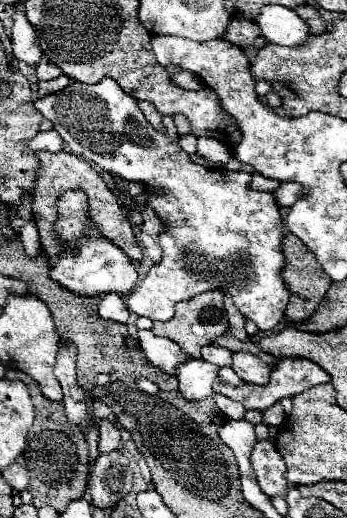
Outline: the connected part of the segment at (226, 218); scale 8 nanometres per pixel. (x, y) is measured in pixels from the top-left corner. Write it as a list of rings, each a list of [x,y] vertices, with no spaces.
[[[102,78],[98,84],[72,82],[68,88],[60,90],[60,92],[56,92],[56,94],[38,98],[38,100],[34,102],[34,106],[36,106],[36,110],[38,110],[44,118],[48,118],[50,122],[54,122],[54,130],[56,130],[56,132],[60,134],[60,138],[66,142],[66,148],[70,148],[74,154],[78,154],[78,156],[82,156],[82,158],[86,158],[86,160],[90,160],[90,162],[102,166],[106,172],[116,174],[116,176],[120,176],[120,178],[124,178],[124,180],[130,180],[130,182],[142,180],[142,182],[146,184],[146,190],[152,190],[152,188],[156,188],[156,186],[164,188],[162,194],[150,194],[150,196],[148,196],[148,206],[150,206],[150,208],[156,212],[156,216],[166,224],[166,232],[160,234],[160,246],[162,246],[162,250],[164,250],[162,260],[160,260],[156,266],[152,266],[150,272],[146,274],[146,278],[140,280],[138,286],[134,286],[134,290],[128,294],[128,308],[124,306],[124,300],[122,300],[118,294],[100,296],[100,304],[98,304],[98,316],[100,316],[100,318],[116,320],[116,322],[126,322],[126,320],[128,320],[128,314],[134,312],[134,314],[138,314],[138,316],[146,316],[146,318],[150,318],[150,320],[162,320],[162,322],[164,322],[164,320],[170,320],[170,318],[174,316],[174,304],[176,304],[176,302],[180,302],[180,300],[192,300],[194,296],[198,296],[198,294],[202,294],[202,292],[206,292],[206,290],[226,288],[226,290],[230,292],[234,304],[238,306],[238,310],[240,310],[248,320],[254,320],[254,322],[258,324],[260,330],[266,332],[266,330],[274,330],[274,328],[278,326],[278,322],[284,318],[284,312],[286,312],[288,300],[290,300],[290,290],[288,290],[288,286],[284,284],[284,278],[280,276],[280,274],[282,274],[282,268],[286,266],[286,260],[284,260],[284,254],[282,254],[282,246],[280,246],[280,244],[282,244],[282,226],[284,226],[284,222],[282,222],[280,208],[276,206],[272,194],[268,194],[268,192],[256,192],[256,190],[250,190],[250,188],[248,188],[250,174],[244,174],[244,172],[212,170],[212,168],[204,168],[204,166],[200,166],[200,164],[194,164],[194,162],[190,160],[190,156],[180,148],[180,137],[174,125],[173,117],[162,117],[162,124],[164,124],[166,130],[161,132],[163,134],[158,134],[158,132],[148,124],[148,120],[144,118],[144,114],[140,112],[138,102],[136,102],[132,96],[124,94],[122,88],[120,88],[116,82],[112,82],[110,78]]]

